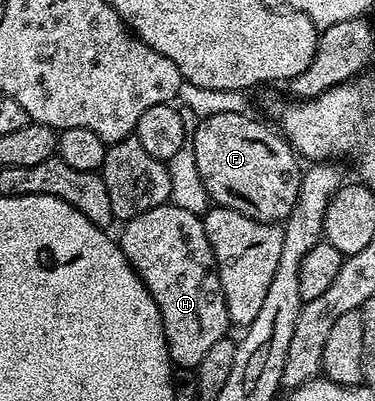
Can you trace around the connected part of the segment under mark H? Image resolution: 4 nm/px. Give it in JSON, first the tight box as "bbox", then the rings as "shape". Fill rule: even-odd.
{"bbox":[118,203,230,369],"shape":[[[167,203],[123,222],[122,229],[124,230],[118,236],[119,247],[132,264],[132,270],[150,291],[154,303],[158,303],[162,327],[168,340],[168,352],[172,354],[173,362],[181,369],[196,369],[202,359],[206,359],[210,347],[221,341],[230,329],[226,299],[216,270],[210,239],[206,239],[203,220],[197,214]]]}

